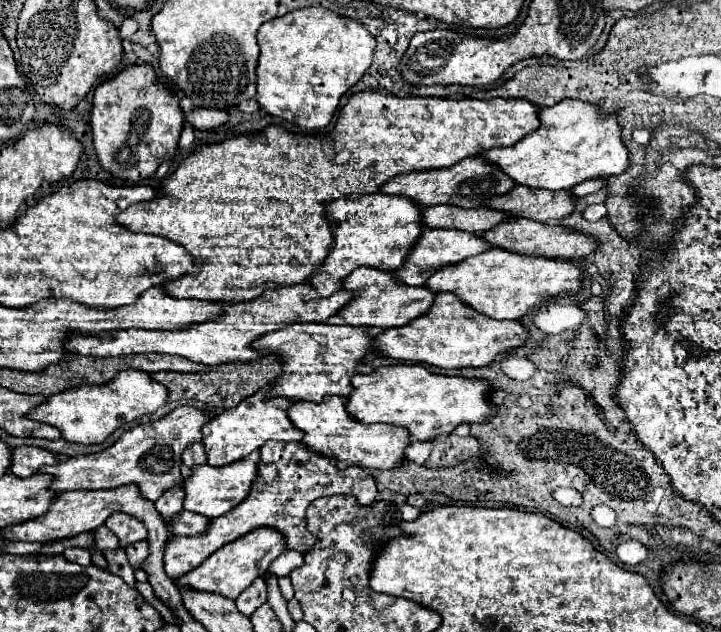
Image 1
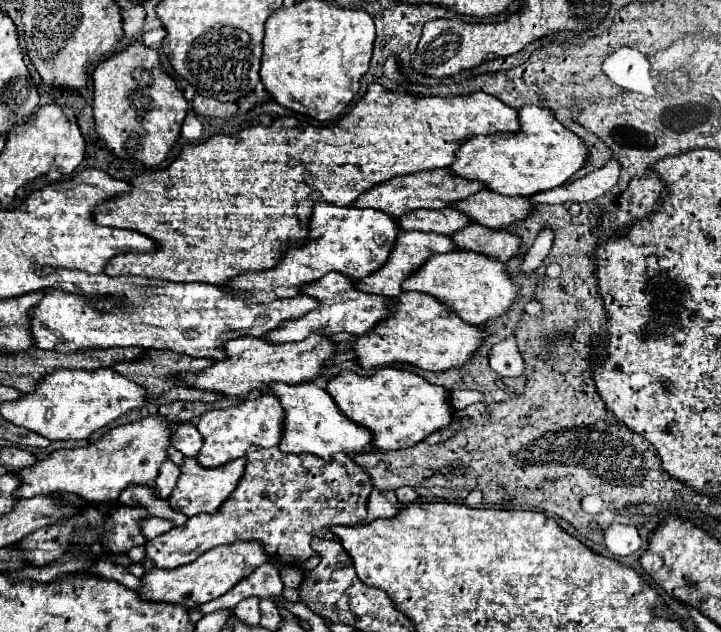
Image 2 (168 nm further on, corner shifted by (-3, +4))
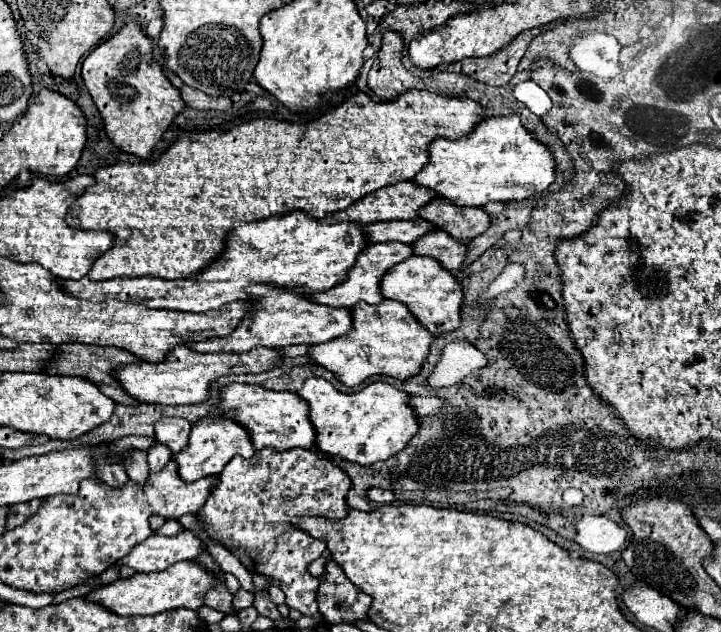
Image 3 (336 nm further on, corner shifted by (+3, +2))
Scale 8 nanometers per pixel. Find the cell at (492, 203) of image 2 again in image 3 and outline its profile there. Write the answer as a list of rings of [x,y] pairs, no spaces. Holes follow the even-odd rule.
[[[440,197],[420,209],[418,215],[460,241],[472,241],[490,227],[490,215],[482,207],[454,205],[452,201]]]

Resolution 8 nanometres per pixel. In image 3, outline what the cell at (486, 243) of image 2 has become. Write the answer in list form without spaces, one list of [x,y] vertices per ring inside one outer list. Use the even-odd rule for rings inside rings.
[[[436,229],[436,233],[428,233],[428,237],[422,237],[416,241],[416,255],[428,255],[440,261],[446,269],[456,271],[466,261],[466,245],[462,245],[458,239],[450,237],[446,231]]]

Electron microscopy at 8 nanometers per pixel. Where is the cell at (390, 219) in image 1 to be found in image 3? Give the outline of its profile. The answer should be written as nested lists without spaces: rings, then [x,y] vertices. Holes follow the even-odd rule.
[[[304,211],[288,213],[284,217],[272,217],[268,221],[256,221],[248,225],[236,225],[232,237],[228,237],[228,253],[204,271],[200,277],[188,277],[188,281],[168,281],[160,277],[116,277],[108,281],[90,281],[82,277],[78,281],[62,281],[64,291],[90,301],[108,301],[120,297],[122,301],[144,303],[154,309],[176,309],[202,313],[208,309],[220,309],[238,299],[250,299],[244,291],[254,283],[272,283],[280,287],[304,287],[312,293],[332,289],[348,279],[348,271],[356,265],[358,255],[368,247],[366,233],[358,223],[322,223]]]

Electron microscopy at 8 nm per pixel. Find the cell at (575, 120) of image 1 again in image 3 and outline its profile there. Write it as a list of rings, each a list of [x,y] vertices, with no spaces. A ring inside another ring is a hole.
[[[518,115],[488,117],[472,135],[456,141],[440,137],[428,149],[430,161],[412,181],[434,189],[436,195],[456,205],[482,207],[490,201],[524,201],[544,193],[556,181],[552,151],[522,125]]]

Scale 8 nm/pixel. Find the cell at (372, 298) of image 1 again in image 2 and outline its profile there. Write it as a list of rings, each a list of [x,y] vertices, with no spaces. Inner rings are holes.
[[[334,271],[330,275],[324,275],[322,279],[318,279],[318,283],[306,283],[306,287],[302,287],[302,293],[318,299],[320,305],[314,311],[308,311],[306,315],[302,315],[298,319],[282,323],[282,327],[276,327],[274,331],[264,335],[266,341],[270,341],[270,343],[302,341],[310,333],[318,333],[318,335],[350,333],[350,335],[358,337],[358,335],[368,333],[374,327],[374,323],[384,319],[388,313],[388,305],[392,303],[390,297],[370,295],[370,293],[362,293],[362,291],[354,289],[354,281],[350,281],[346,275],[340,275]]]

